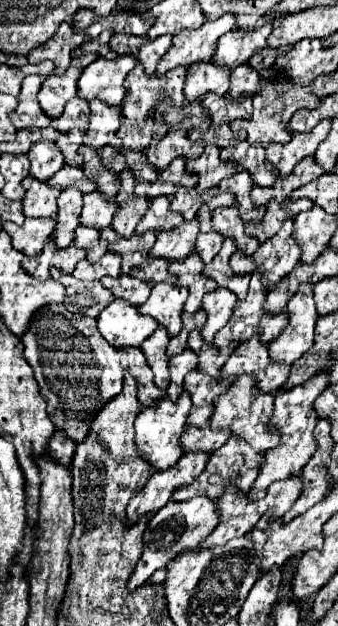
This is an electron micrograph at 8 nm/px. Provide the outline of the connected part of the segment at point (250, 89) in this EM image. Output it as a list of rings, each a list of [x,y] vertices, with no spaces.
[[[248,63],[232,71],[230,77],[230,89],[228,95],[240,97],[240,95],[252,95],[260,85],[260,75],[256,69],[252,69]]]

